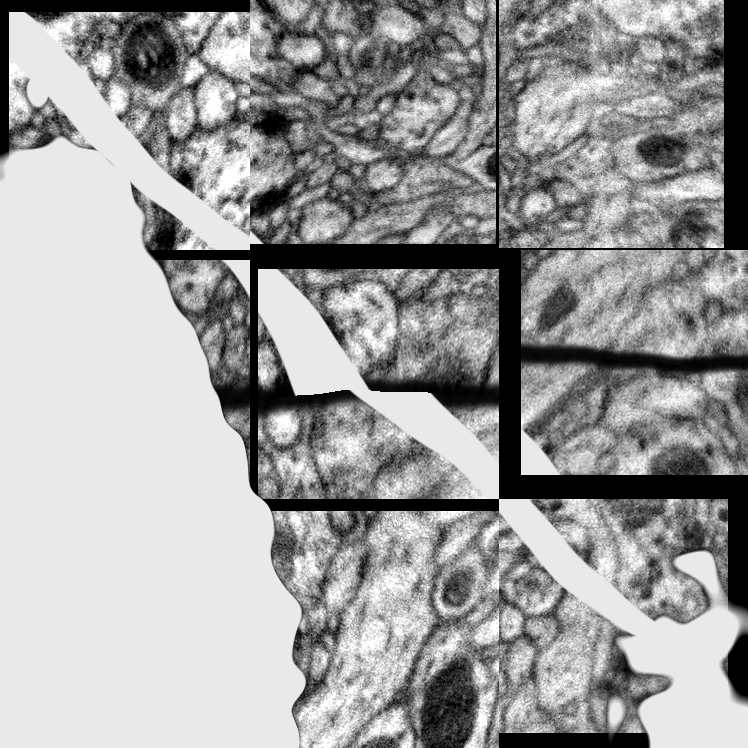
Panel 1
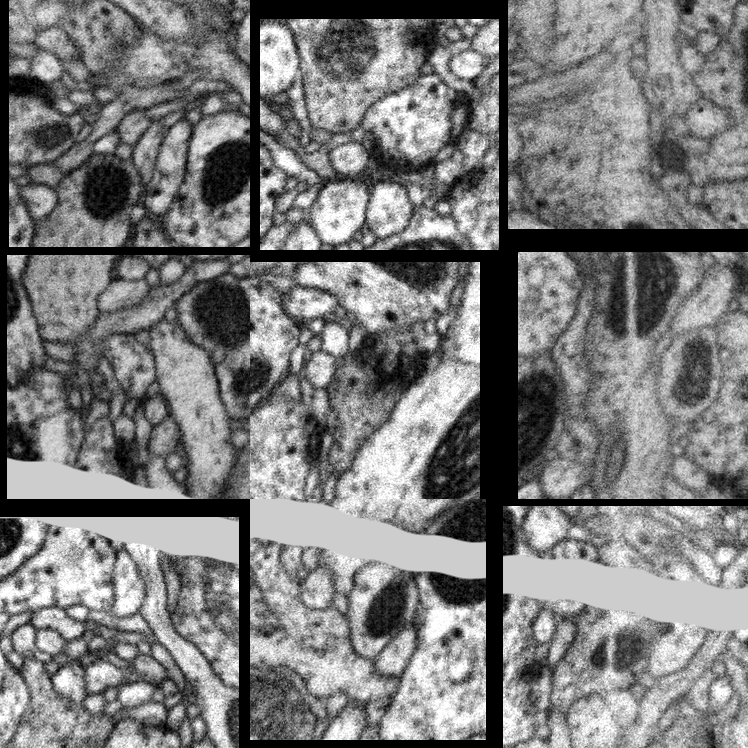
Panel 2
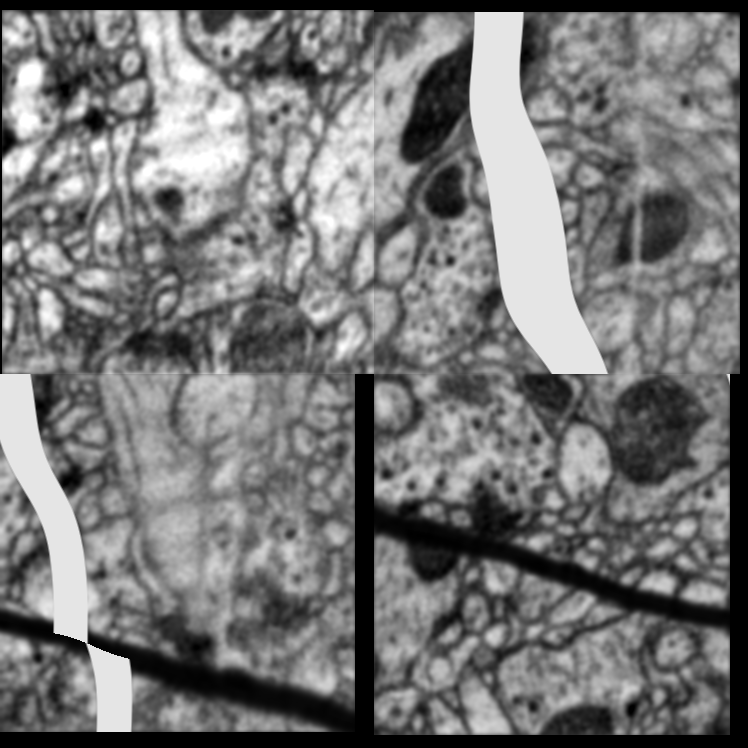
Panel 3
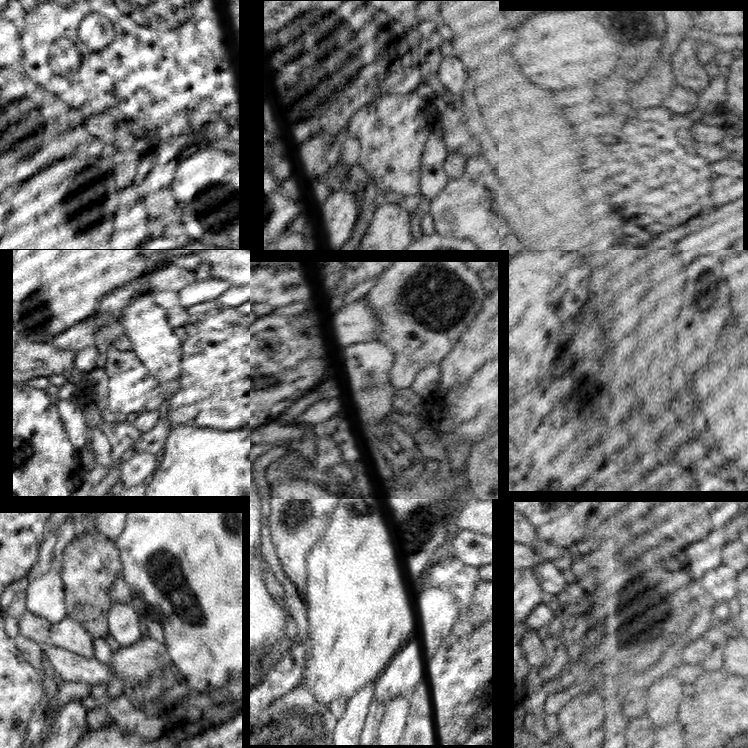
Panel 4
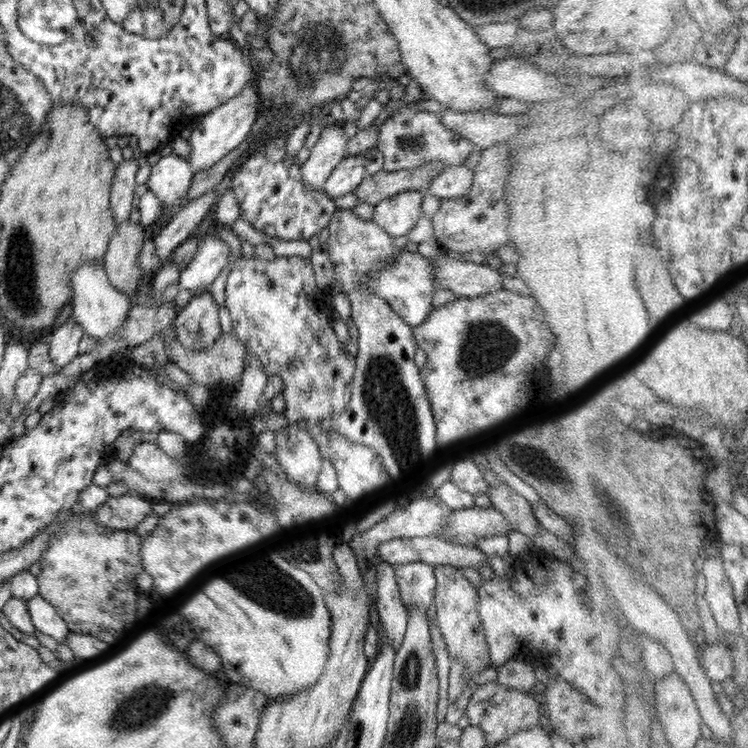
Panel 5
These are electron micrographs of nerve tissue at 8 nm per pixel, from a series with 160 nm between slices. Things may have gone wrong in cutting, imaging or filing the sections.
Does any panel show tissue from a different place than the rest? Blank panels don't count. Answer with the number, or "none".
none

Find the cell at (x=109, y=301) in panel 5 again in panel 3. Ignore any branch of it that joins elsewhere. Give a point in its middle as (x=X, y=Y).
(x=190, y=162)

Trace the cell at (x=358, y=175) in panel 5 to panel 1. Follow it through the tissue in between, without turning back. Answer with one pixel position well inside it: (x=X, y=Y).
(x=324, y=221)

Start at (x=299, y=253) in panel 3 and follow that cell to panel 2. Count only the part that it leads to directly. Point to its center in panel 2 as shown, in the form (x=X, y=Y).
(x=316, y=592)

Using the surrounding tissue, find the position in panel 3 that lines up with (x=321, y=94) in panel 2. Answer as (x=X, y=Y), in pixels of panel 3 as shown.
(x=638, y=481)

